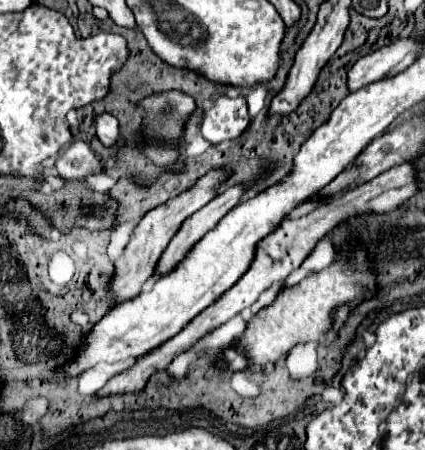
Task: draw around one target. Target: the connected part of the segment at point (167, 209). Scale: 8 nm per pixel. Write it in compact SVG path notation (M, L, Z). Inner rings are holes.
M219 170L219 172L209 172L209 174L203 176L191 190L183 192L181 196L169 200L169 202L163 204L163 206L153 208L151 212L147 212L147 214L143 216L143 220L135 226L135 230L133 230L133 234L131 234L131 238L129 238L129 244L127 244L125 250L123 250L121 262L115 264L115 278L113 278L113 282L109 284L109 290L111 290L111 294L115 296L115 302L117 302L117 304L121 304L123 300L127 300L127 298L131 298L131 296L135 296L135 294L141 292L143 282L153 276L155 266L157 266L157 262L159 262L163 250L167 248L167 244L171 242L171 238L177 234L177 230L181 228L181 224L183 224L191 214L195 214L197 210L201 210L209 200L215 198L217 184L221 184L225 176L227 176L227 174L221 174L221 170Z

